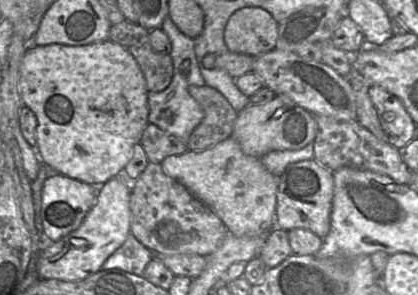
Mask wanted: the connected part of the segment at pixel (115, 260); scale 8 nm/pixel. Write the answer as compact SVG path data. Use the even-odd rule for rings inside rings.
M130 234L125 243L104 263L102 270L120 270L144 277L147 265L155 254Z

